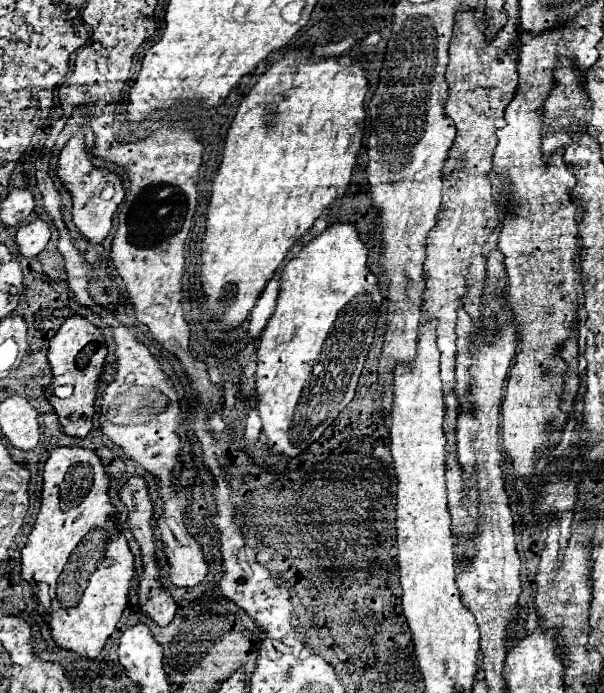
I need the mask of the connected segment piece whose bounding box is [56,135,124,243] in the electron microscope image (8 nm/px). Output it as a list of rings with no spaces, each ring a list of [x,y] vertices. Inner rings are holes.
[[[80,135],[70,137],[70,141],[64,145],[56,171],[58,171],[58,177],[64,181],[66,189],[72,193],[72,219],[74,219],[76,227],[90,243],[102,243],[106,239],[106,235],[110,233],[116,207],[124,199],[122,179],[116,173],[96,167],[92,163],[90,149],[88,149],[84,137],[80,137]],[[106,177],[110,179],[110,183],[104,183]]]

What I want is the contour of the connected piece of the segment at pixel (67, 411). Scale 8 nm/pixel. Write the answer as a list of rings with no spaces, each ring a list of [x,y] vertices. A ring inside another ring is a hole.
[[[72,315],[70,319],[66,319],[66,323],[58,329],[56,337],[50,341],[48,361],[50,361],[50,367],[52,367],[52,375],[54,375],[54,385],[70,385],[74,389],[74,393],[68,399],[50,399],[54,411],[60,417],[62,429],[68,435],[86,437],[90,433],[90,429],[92,429],[92,417],[96,413],[96,409],[94,409],[96,389],[98,389],[98,383],[100,383],[102,365],[106,361],[106,355],[108,355],[108,345],[104,341],[102,329],[90,325],[88,319],[82,317],[82,315]],[[86,347],[92,349],[92,357],[90,357],[86,367],[78,367],[76,357]]]

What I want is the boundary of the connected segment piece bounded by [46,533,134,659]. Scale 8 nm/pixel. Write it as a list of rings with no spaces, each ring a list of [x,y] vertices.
[[[120,533],[106,547],[104,557],[98,561],[96,571],[92,573],[80,603],[76,607],[50,607],[50,611],[46,613],[46,621],[52,627],[52,637],[58,643],[58,647],[64,647],[94,659],[104,647],[106,639],[114,633],[116,623],[120,621],[120,615],[124,607],[128,605],[132,579],[134,579],[134,555],[128,547],[126,535]]]

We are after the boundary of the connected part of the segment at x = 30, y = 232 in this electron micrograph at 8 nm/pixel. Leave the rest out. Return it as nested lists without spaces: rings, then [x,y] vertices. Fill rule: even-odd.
[[[40,217],[32,219],[28,225],[22,225],[16,233],[18,251],[26,257],[38,255],[48,241],[50,241],[50,225]]]

